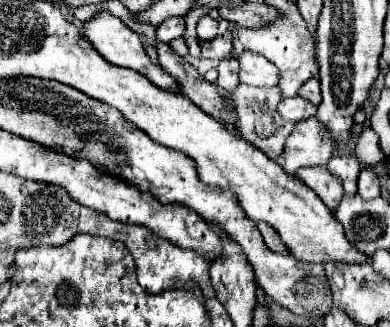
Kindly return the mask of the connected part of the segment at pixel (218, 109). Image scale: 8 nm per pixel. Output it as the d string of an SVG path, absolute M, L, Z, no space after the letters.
M156 42L156 52L158 52L158 62L170 76L182 84L182 96L186 96L190 102L194 102L198 108L206 110L210 116L218 118L224 122L230 130L234 126L234 116L224 110L224 100L218 96L216 86L206 82L184 58L180 58L168 44Z

